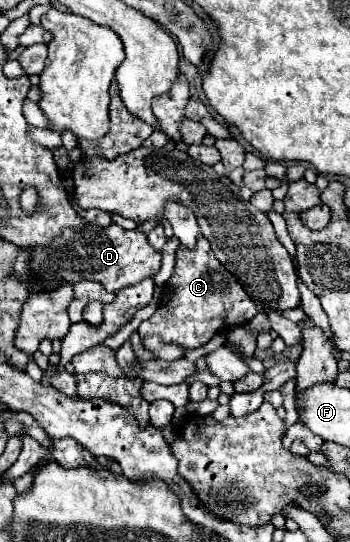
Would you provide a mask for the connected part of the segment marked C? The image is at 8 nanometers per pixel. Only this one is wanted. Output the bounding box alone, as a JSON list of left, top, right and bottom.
[139,237,255,349]

